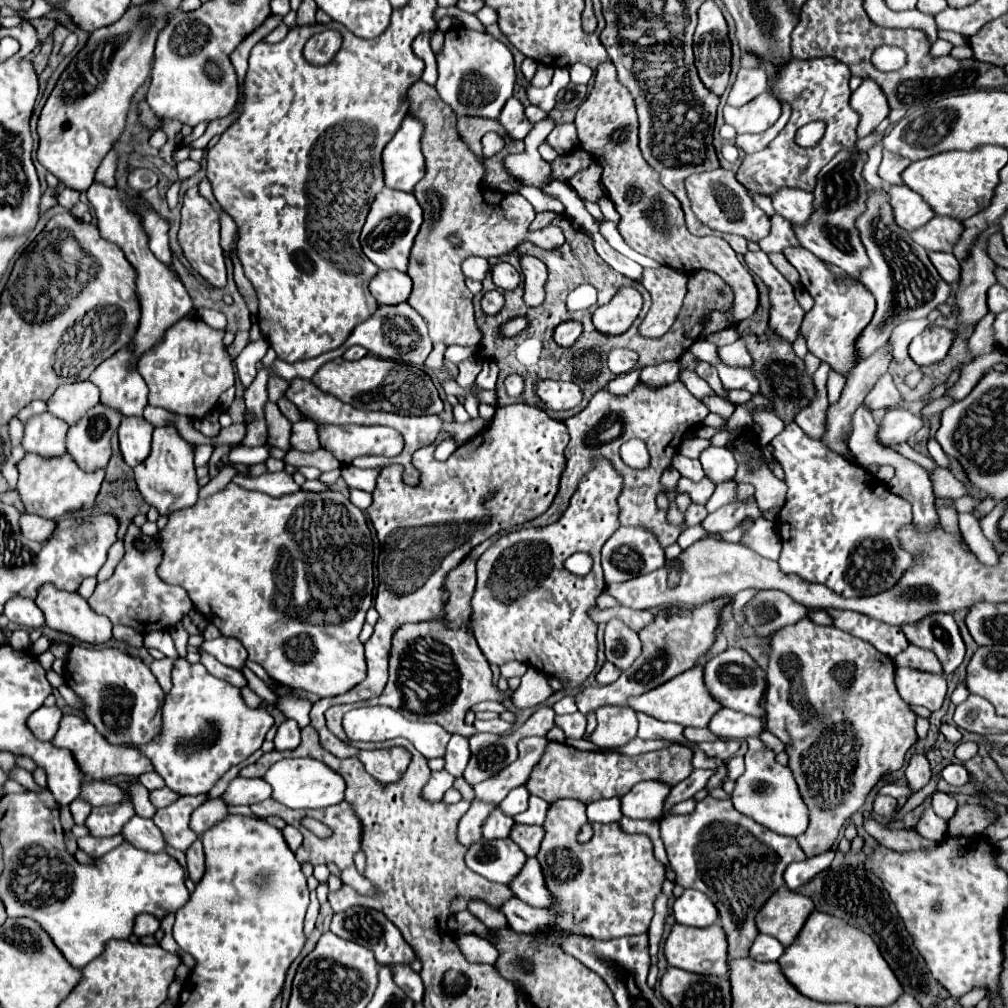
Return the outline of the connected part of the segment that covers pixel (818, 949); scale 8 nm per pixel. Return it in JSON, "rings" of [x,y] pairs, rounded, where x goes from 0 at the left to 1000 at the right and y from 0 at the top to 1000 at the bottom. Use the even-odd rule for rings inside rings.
{"rings":[[[806,904],[798,924],[794,924],[790,936],[778,941],[778,947],[772,951],[780,971],[800,989],[817,995],[847,995],[847,997],[883,997],[895,987],[895,979],[885,967],[885,961],[873,947],[873,941],[857,924]]]}

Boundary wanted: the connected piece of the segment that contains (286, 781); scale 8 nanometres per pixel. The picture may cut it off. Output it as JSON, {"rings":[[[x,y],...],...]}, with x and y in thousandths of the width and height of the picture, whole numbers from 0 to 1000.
{"rings":[[[280,753],[264,765],[262,775],[266,775],[266,779],[270,781],[270,793],[288,803],[315,803],[333,799],[341,793],[343,781],[341,773],[335,767],[313,753]]]}

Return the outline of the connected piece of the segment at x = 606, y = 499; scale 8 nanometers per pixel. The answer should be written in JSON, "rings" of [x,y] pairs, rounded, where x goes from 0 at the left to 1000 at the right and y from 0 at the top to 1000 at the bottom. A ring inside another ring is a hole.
{"rings":[[[591,453],[587,465],[575,475],[563,505],[548,523],[508,527],[474,555],[468,628],[486,660],[512,654],[556,674],[560,686],[577,682],[589,666],[593,644],[591,618],[581,606],[599,586],[595,545],[615,523],[613,493],[617,485],[617,471],[603,455]],[[571,547],[585,549],[589,555],[589,563],[581,572],[567,570],[558,559]]]}

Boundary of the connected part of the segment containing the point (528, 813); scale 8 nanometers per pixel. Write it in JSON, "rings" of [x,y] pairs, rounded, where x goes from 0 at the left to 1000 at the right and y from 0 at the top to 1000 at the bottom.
{"rings":[[[526,791],[526,801],[512,809],[512,816],[526,816],[526,818],[538,818],[542,813],[542,805],[544,805],[544,797],[540,797],[536,791]]]}

